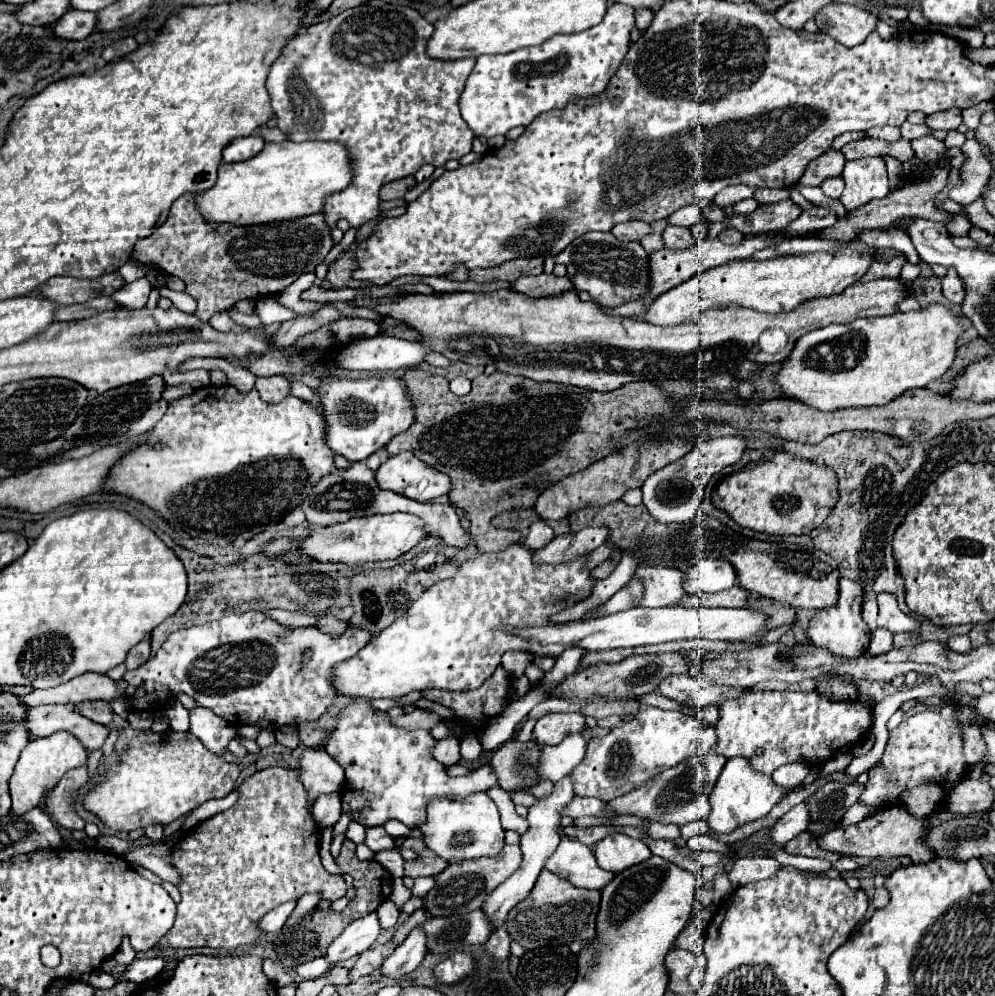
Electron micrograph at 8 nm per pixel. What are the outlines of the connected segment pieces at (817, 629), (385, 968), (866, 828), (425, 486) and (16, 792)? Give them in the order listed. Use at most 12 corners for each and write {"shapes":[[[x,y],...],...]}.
{"shapes":[[[841,578],[837,604],[807,628],[817,646],[853,658],[871,632],[859,616],[863,588]],[[413,928],[383,962],[381,974],[397,980],[413,972],[427,954],[427,938]],[[887,810],[829,830],[821,850],[861,858],[935,858],[915,846],[927,820]],[[411,452],[377,468],[381,490],[419,502],[445,496],[449,478]],[[69,732],[33,738],[9,778],[11,812],[39,806],[87,762]]]}

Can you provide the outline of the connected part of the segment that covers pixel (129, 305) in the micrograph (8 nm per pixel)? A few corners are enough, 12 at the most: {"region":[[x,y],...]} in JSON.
{"region":[[145,278],[125,284],[111,300],[125,310],[147,304],[151,284]]}

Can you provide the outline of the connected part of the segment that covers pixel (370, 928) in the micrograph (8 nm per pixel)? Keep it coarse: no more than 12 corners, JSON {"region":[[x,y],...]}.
{"region":[[377,914],[351,922],[331,942],[331,964],[359,956],[381,932]]}

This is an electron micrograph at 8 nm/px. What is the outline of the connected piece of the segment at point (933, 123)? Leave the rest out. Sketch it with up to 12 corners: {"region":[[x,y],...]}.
{"region":[[961,110],[927,116],[931,130],[955,130],[963,122]]}

